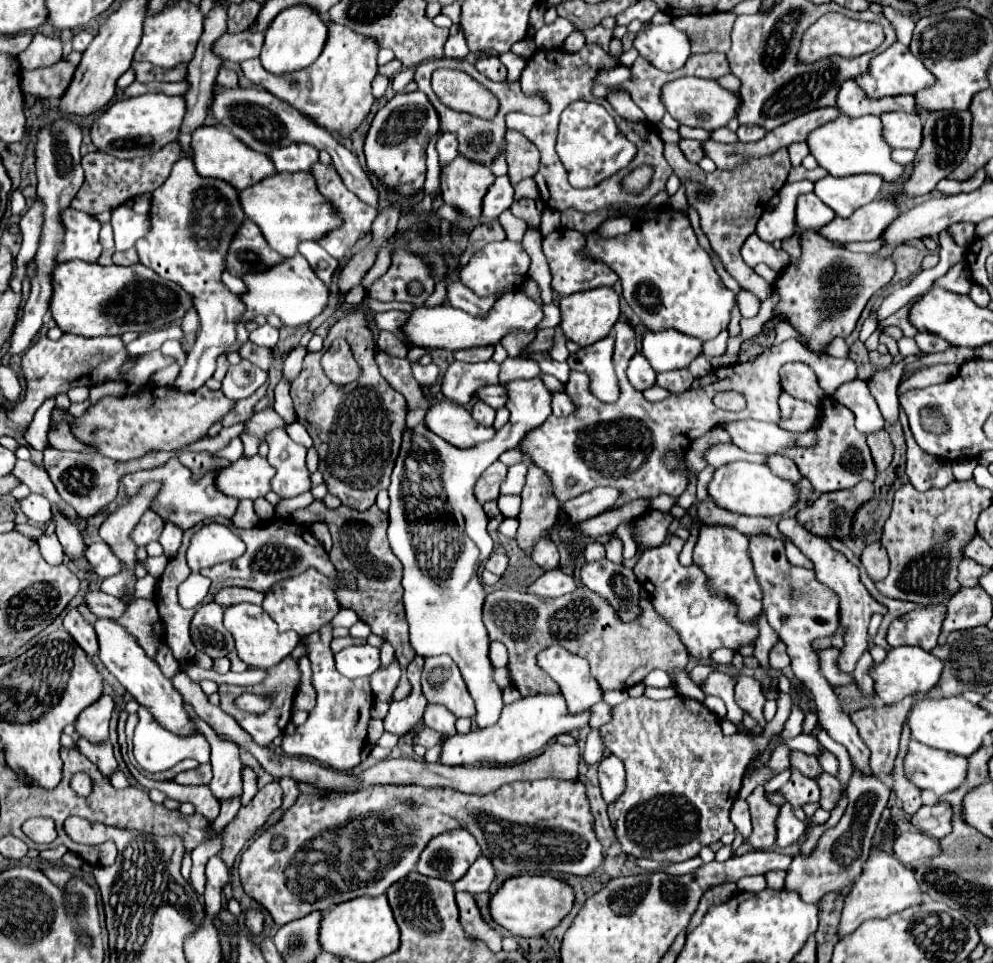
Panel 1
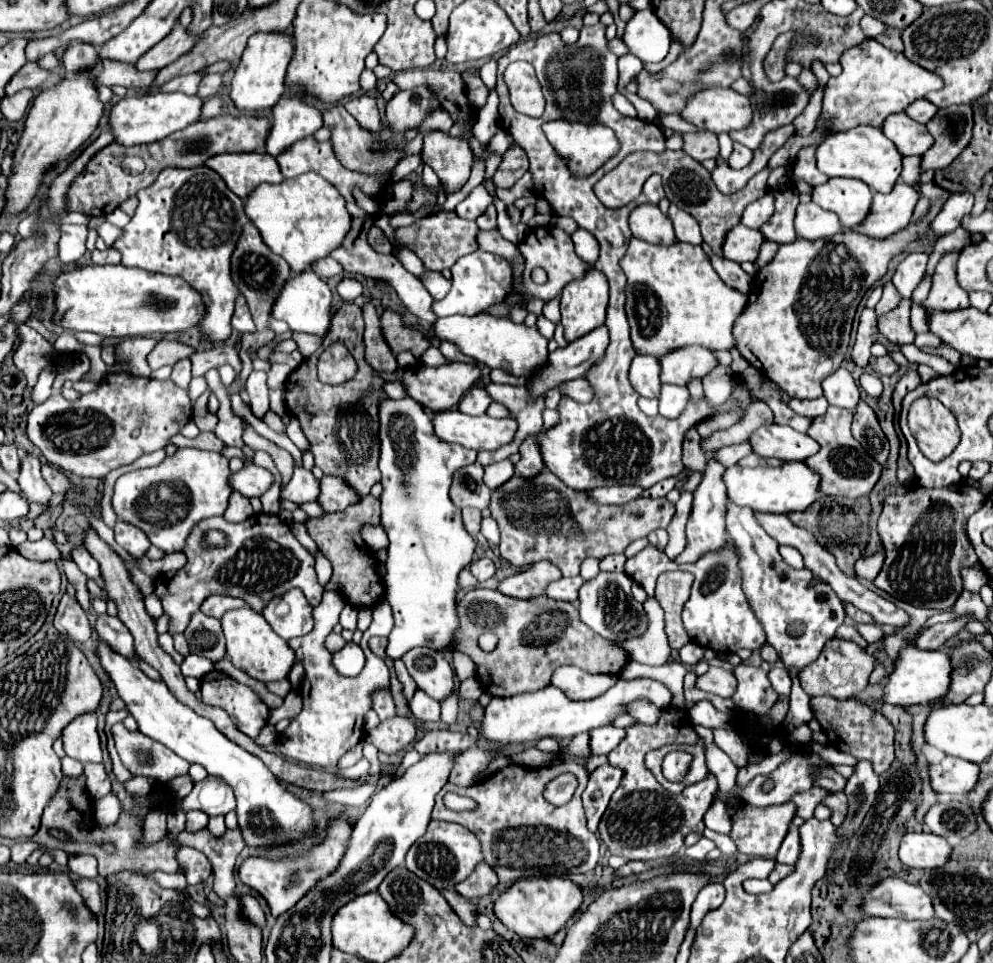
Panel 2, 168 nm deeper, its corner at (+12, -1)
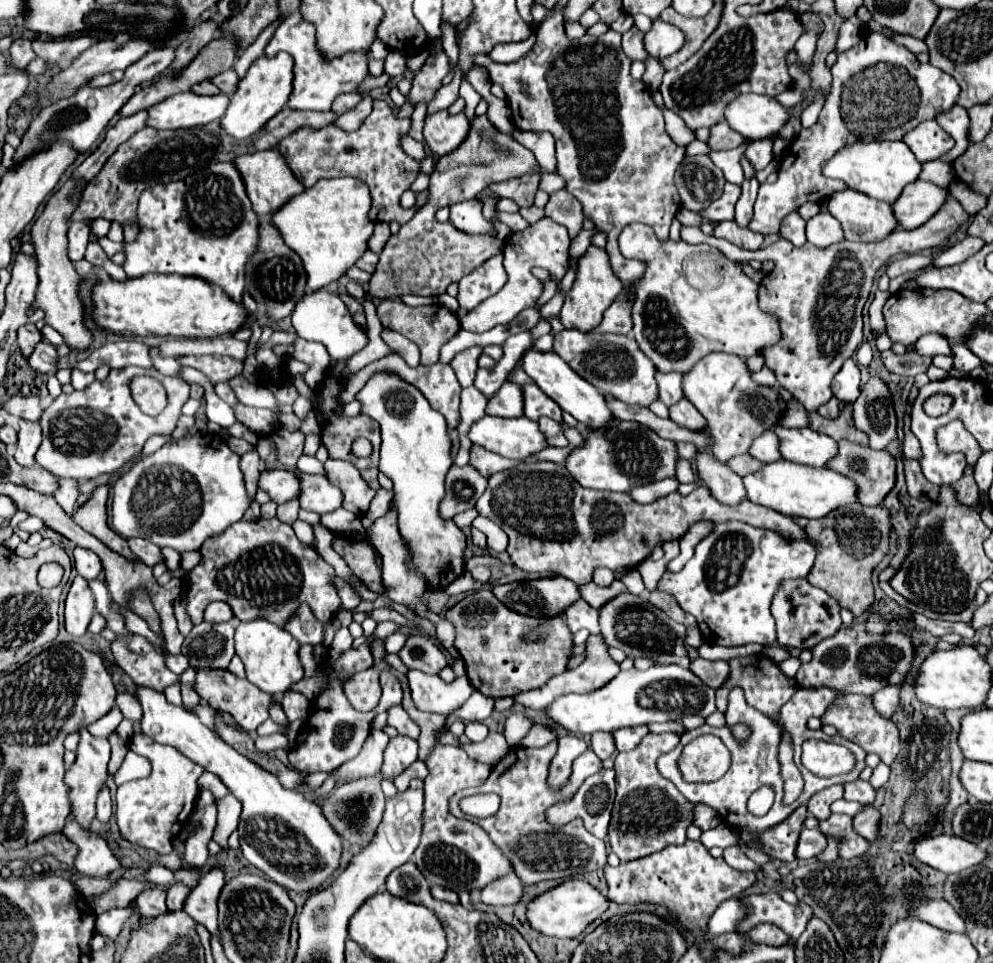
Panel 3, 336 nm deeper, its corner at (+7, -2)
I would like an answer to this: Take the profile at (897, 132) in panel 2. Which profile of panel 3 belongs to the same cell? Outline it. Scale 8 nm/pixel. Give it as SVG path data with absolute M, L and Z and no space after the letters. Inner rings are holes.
M925 120L917 124L903 136L903 142L911 148L919 162L929 162L953 148L953 138L939 128L935 120Z

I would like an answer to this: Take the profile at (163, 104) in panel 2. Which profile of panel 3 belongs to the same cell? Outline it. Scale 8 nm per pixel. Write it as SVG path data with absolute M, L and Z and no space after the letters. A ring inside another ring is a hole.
M179 92L147 110L147 128L179 130L195 128L219 120L229 106L227 94L199 96L193 92Z

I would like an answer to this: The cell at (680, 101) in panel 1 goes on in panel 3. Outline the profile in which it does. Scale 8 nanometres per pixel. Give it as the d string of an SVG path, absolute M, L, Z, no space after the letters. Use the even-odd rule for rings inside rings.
M741 94L725 108L725 120L731 130L745 138L765 138L787 122L787 110L771 96Z

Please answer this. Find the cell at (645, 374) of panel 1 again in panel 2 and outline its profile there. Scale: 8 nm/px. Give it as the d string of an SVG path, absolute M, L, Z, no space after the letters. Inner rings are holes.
M636 355L630 367L632 387L648 399L658 399L660 395L660 361L652 355Z

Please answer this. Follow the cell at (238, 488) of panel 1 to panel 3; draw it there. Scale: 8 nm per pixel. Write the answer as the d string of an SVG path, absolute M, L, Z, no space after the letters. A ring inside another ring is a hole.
M265 470L259 474L257 486L269 494L269 498L277 504L283 504L299 494L301 486L297 476L287 470Z

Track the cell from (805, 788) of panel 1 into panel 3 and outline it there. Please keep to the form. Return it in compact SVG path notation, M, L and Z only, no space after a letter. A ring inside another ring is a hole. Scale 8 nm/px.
M829 786L829 788L817 792L817 794L809 800L809 804L807 804L807 806L809 806L809 812L811 812L817 820L825 820L825 818L831 816L831 810L829 810L831 802L835 802L835 800L839 800L839 798L843 798L843 786Z

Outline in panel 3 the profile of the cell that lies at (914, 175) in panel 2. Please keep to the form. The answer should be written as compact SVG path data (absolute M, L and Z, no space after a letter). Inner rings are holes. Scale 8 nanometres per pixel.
M931 160L931 162L923 164L923 170L921 170L919 178L927 180L927 182L933 182L941 188L947 188L949 182L953 180L953 170L951 170L951 164L945 164L941 160Z

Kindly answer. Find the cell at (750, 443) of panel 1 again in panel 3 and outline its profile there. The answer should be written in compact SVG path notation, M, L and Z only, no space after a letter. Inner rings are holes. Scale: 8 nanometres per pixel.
M777 426L779 452L785 460L807 466L825 466L837 454L837 442L825 434L809 428L781 428Z

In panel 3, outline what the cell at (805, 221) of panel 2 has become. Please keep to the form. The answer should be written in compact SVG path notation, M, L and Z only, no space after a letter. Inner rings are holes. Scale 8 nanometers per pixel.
M817 214L807 222L807 240L815 246L831 246L835 242L841 242L841 224L831 214Z

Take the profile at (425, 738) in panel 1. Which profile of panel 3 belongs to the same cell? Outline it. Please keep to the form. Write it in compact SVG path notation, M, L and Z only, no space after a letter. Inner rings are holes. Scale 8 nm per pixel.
M489 734L483 742L465 742L461 744L461 748L475 760L479 762L485 762L485 764L497 764L507 752L509 752L509 744L505 742L503 734Z

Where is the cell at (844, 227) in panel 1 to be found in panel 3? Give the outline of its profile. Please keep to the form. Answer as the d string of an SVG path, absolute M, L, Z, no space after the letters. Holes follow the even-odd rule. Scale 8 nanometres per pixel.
M915 180L903 188L901 196L893 204L893 214L899 228L911 230L925 224L945 202L947 188L939 188L931 182Z

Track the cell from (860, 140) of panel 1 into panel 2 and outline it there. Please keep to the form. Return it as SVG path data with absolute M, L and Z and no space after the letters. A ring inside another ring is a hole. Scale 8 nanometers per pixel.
M854 127L850 131L838 131L824 139L816 151L818 169L828 177L850 177L864 181L872 191L890 193L902 173L902 153L896 145L876 127Z

